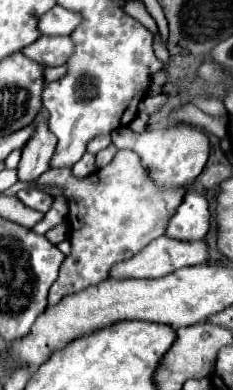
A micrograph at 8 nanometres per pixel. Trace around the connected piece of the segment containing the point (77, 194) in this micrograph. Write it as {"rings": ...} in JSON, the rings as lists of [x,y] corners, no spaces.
{"rings":[[[119,149],[109,165],[97,169],[93,175],[77,179],[71,168],[45,171],[35,185],[59,187],[69,203],[69,243],[71,253],[59,269],[57,281],[49,289],[49,303],[59,303],[65,295],[77,293],[109,277],[109,269],[125,259],[131,259],[153,239],[161,237],[185,189],[161,189],[151,183],[141,157],[131,149]]]}

